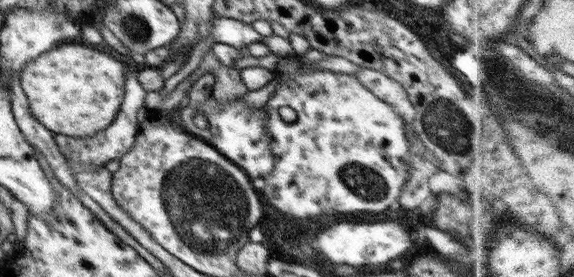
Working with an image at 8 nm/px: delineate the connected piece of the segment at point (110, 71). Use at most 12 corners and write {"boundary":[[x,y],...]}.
{"boundary":[[74,44],[20,74],[32,114],[55,134],[108,128],[124,64]]}

